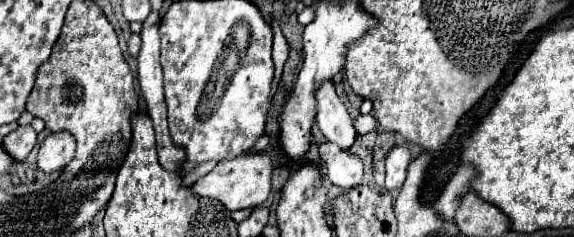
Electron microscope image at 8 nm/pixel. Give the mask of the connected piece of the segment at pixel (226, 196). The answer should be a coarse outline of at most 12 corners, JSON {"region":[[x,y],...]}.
{"region":[[264,151],[218,161],[194,193],[226,209],[254,209],[270,195]]}

